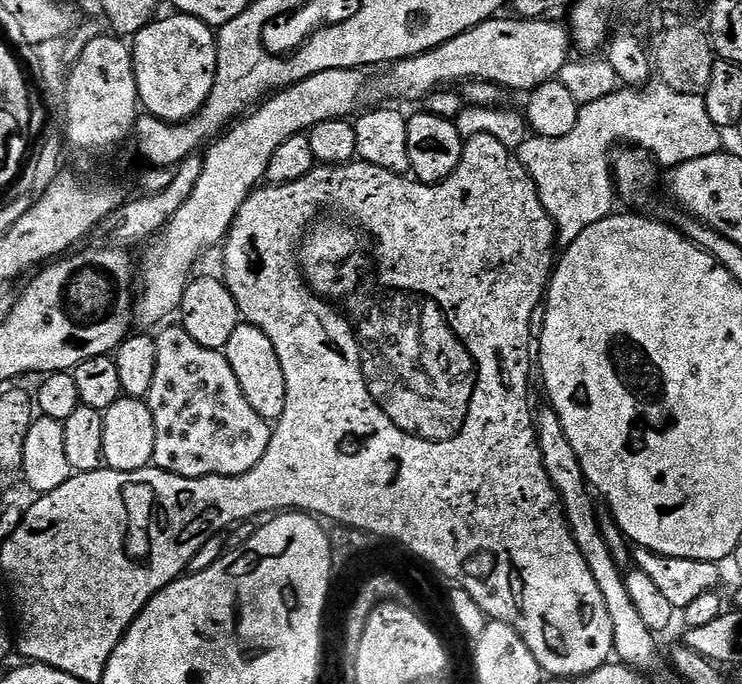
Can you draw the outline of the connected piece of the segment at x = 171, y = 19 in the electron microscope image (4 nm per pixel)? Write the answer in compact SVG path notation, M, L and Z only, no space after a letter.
M171 14L147 24L131 41L134 78L140 95L140 108L167 124L180 124L198 115L210 90L218 66L217 33L209 24L193 16Z

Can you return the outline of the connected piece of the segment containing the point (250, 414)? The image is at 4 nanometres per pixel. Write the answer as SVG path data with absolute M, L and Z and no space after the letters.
M182 326L168 327L161 327L160 336L155 337L158 366L154 366L154 386L150 386L150 394L146 397L154 420L151 463L164 472L182 478L241 476L254 470L254 466L262 462L266 446L270 446L272 428L269 421L261 418L258 410L246 402L246 394L242 394L242 386L238 386L238 378L234 378L234 370L230 370L230 362L223 351L198 346L198 342L194 342Z

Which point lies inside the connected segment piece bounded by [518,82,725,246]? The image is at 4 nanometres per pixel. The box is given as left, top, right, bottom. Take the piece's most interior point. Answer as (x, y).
(574, 176)

